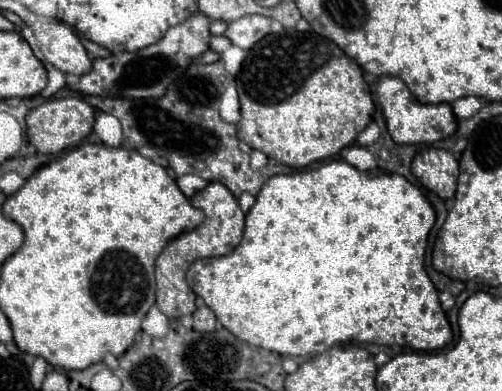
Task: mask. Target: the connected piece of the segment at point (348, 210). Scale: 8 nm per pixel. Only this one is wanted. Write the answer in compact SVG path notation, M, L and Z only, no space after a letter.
M331 160L317 168L309 168L303 172L271 176L259 190L255 206L247 212L245 234L243 234L241 244L227 256L195 260L195 264L191 264L187 270L187 284L193 290L193 276L195 276L195 294L199 298L203 298L203 302L215 312L217 320L235 338L239 338L251 346L261 346L269 352L287 354L287 356L307 356L307 354L325 352L333 344L346 342L358 342L360 345L367 342L381 346L398 345L402 348L423 352L441 350L453 340L453 332L445 318L445 312L441 310L439 292L433 286L424 266L427 236L429 236L429 230L433 228L433 224L435 224L433 206L421 194L421 190L417 186L413 186L407 178L403 178L399 174L383 172L379 168L361 172L343 160Z

